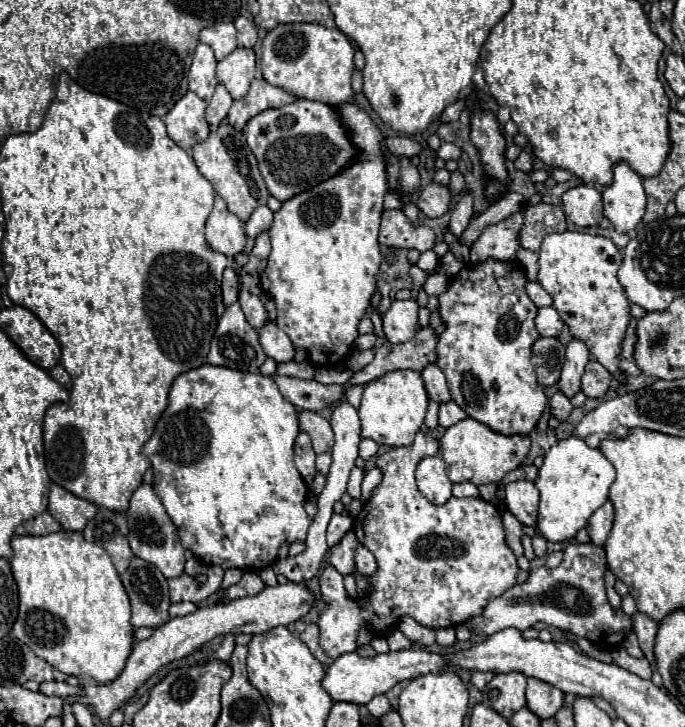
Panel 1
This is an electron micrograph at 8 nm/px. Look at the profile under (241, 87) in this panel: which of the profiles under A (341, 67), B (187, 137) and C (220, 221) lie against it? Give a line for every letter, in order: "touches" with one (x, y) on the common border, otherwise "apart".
A: touches (258, 63)
B: apart
C: apart

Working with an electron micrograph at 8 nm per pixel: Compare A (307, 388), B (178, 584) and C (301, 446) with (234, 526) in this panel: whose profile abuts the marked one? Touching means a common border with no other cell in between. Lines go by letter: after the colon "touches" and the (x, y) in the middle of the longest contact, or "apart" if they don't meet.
A: touches (283, 395)
B: touches (218, 565)
C: touches (294, 462)

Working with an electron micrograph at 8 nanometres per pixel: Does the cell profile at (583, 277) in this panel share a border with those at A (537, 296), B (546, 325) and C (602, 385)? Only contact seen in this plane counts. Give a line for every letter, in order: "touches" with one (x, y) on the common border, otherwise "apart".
A: touches (547, 292)
B: touches (559, 314)
C: touches (603, 366)

